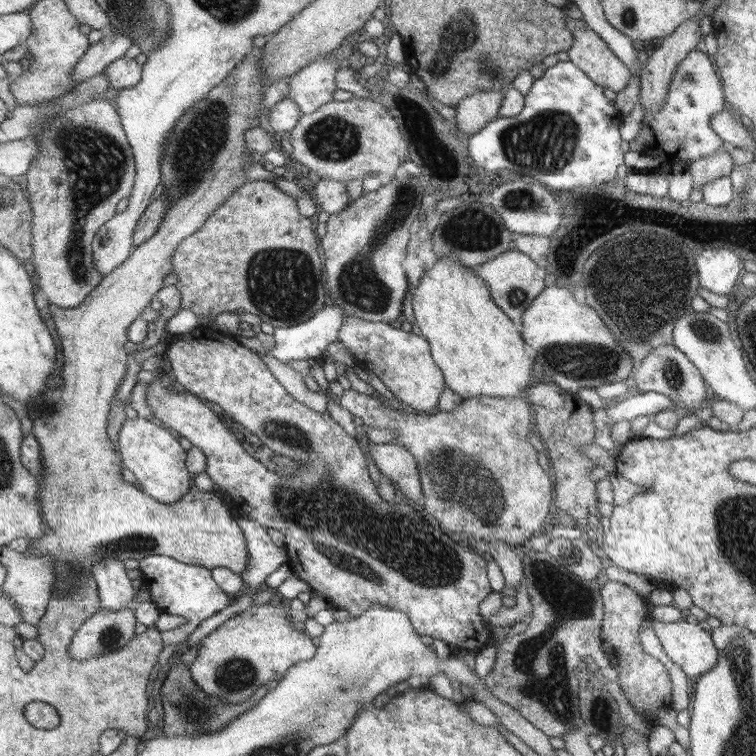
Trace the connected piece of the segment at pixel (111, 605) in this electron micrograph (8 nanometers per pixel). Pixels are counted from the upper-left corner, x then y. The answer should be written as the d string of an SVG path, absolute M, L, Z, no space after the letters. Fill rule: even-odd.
M104 560L94 564L90 572L96 581L101 609L117 612L131 605L135 592L131 588L131 580L125 576L121 560Z

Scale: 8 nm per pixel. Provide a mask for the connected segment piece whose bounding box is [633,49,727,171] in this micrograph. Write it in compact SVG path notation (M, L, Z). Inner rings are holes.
M693 49L679 63L670 80L668 93L663 106L651 114L643 112L640 129L633 139L643 153L657 157L660 171L679 163L691 164L693 161L713 152L726 150L720 137L711 127L712 114L723 109L723 92L719 86L719 76L713 70L707 53Z

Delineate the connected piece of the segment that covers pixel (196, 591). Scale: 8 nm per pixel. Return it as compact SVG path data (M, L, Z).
M163 555L147 556L139 560L138 564L142 577L149 580L150 600L157 608L160 608L160 612L187 618L185 625L160 632L164 646L173 646L173 644L185 642L187 636L197 628L200 622L209 616L213 616L213 614L217 614L219 610L223 610L229 602L227 594L215 584L209 569L183 564Z

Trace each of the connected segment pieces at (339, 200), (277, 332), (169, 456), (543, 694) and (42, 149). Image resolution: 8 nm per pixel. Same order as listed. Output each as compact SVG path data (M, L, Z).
M318 178L312 188L314 203L320 211L333 214L342 210L348 203L345 183Z
M325 305L320 311L317 311L312 318L295 324L295 326L274 328L273 342L275 346L269 351L267 356L279 360L281 364L290 364L293 360L309 360L321 357L327 348L327 345L337 341L339 327L342 326L343 314L341 308L337 305Z
M126 418L116 434L117 448L120 448L121 460L125 468L135 477L135 483L157 502L171 504L191 488L185 460L185 451L181 445L163 427L157 428L143 418Z
M545 548L538 551L518 552L523 562L524 580L532 611L526 620L528 627L519 634L510 634L501 642L495 643L495 656L489 675L484 683L501 702L516 709L525 720L549 738L560 737L565 731L582 730L584 726L578 709L578 682L574 675L575 668L581 667L585 656L591 656L600 673L611 682L618 684L619 677L601 648L600 628L603 622L603 598L600 596L602 584L589 584L569 572L559 564Z
M101 95L91 102L62 110L58 116L48 118L36 126L29 137L37 141L39 147L25 178L26 196L32 205L32 258L29 263L39 278L39 293L55 306L73 308L87 298L103 278L92 263L92 240L100 227L115 215L117 202L128 198L129 190L134 186L136 166L133 166L131 145L127 144L120 116Z

